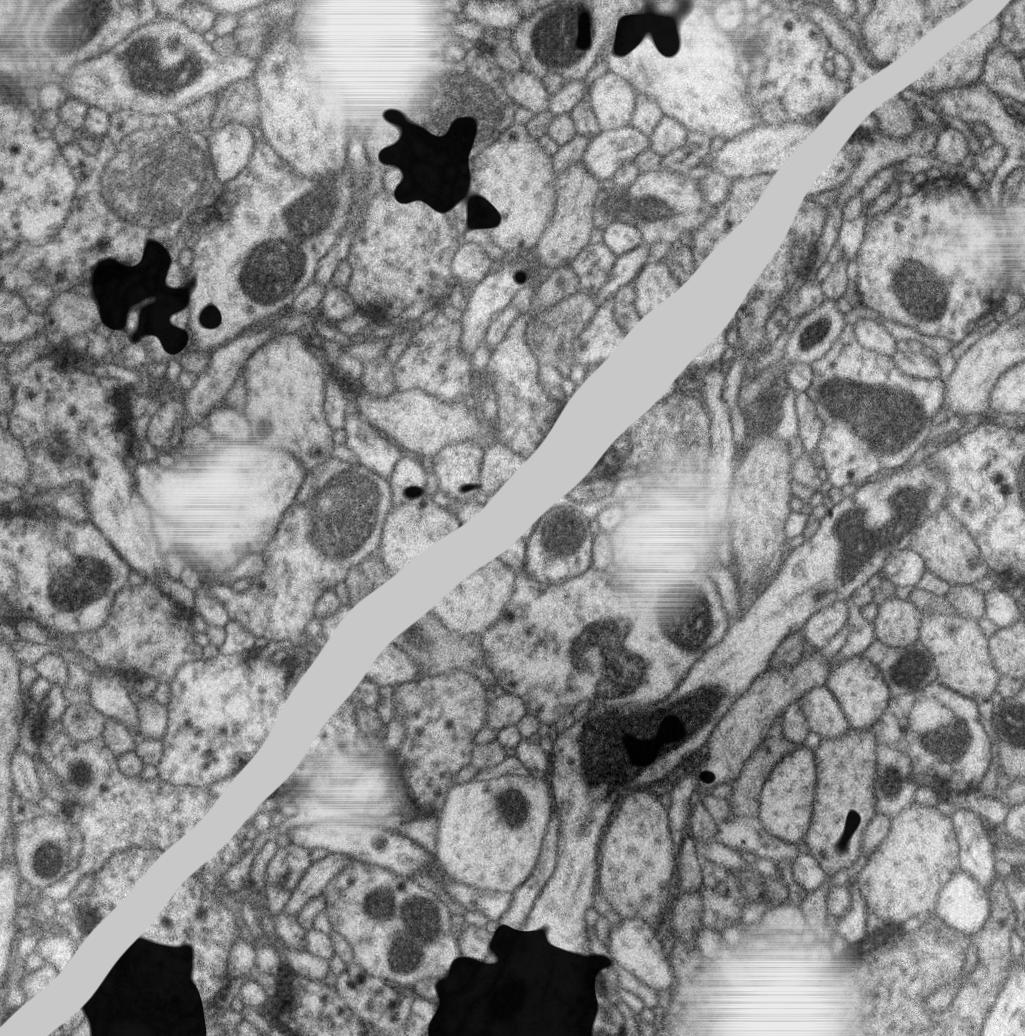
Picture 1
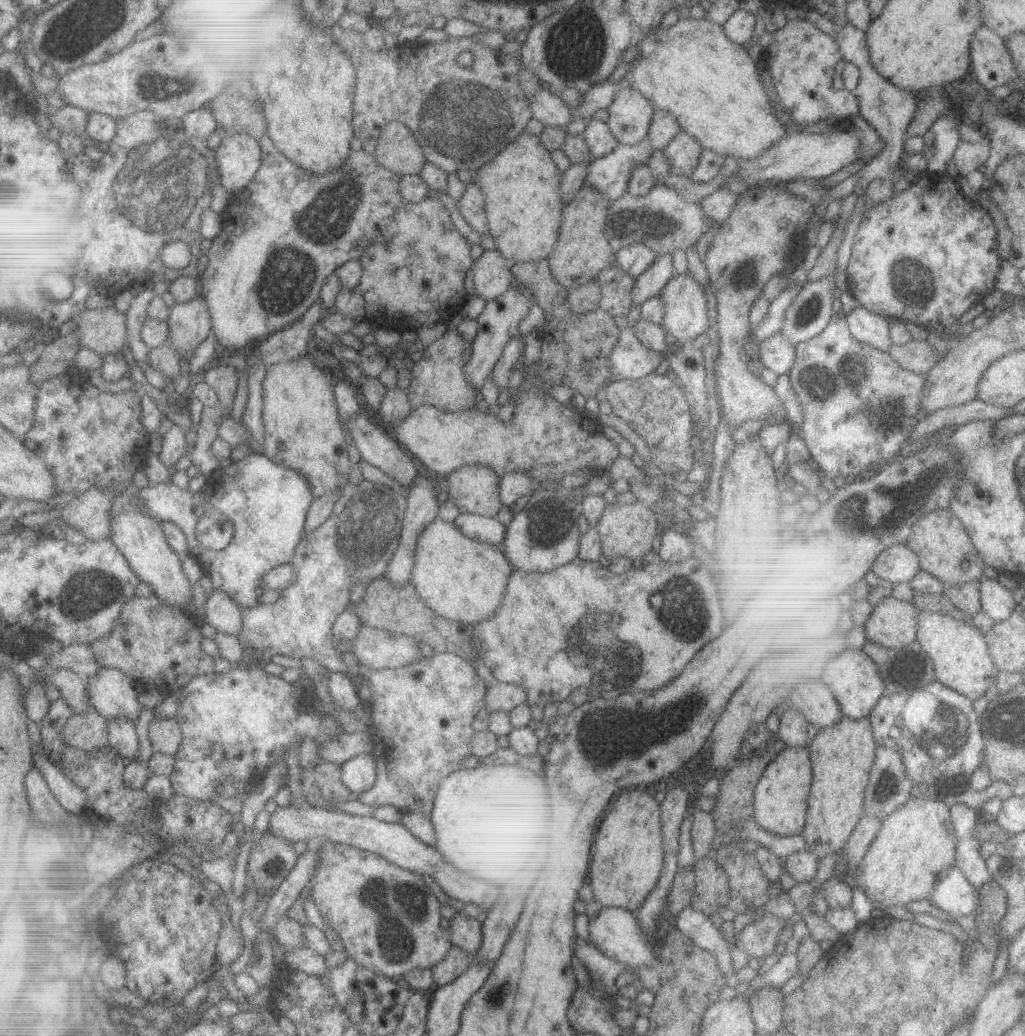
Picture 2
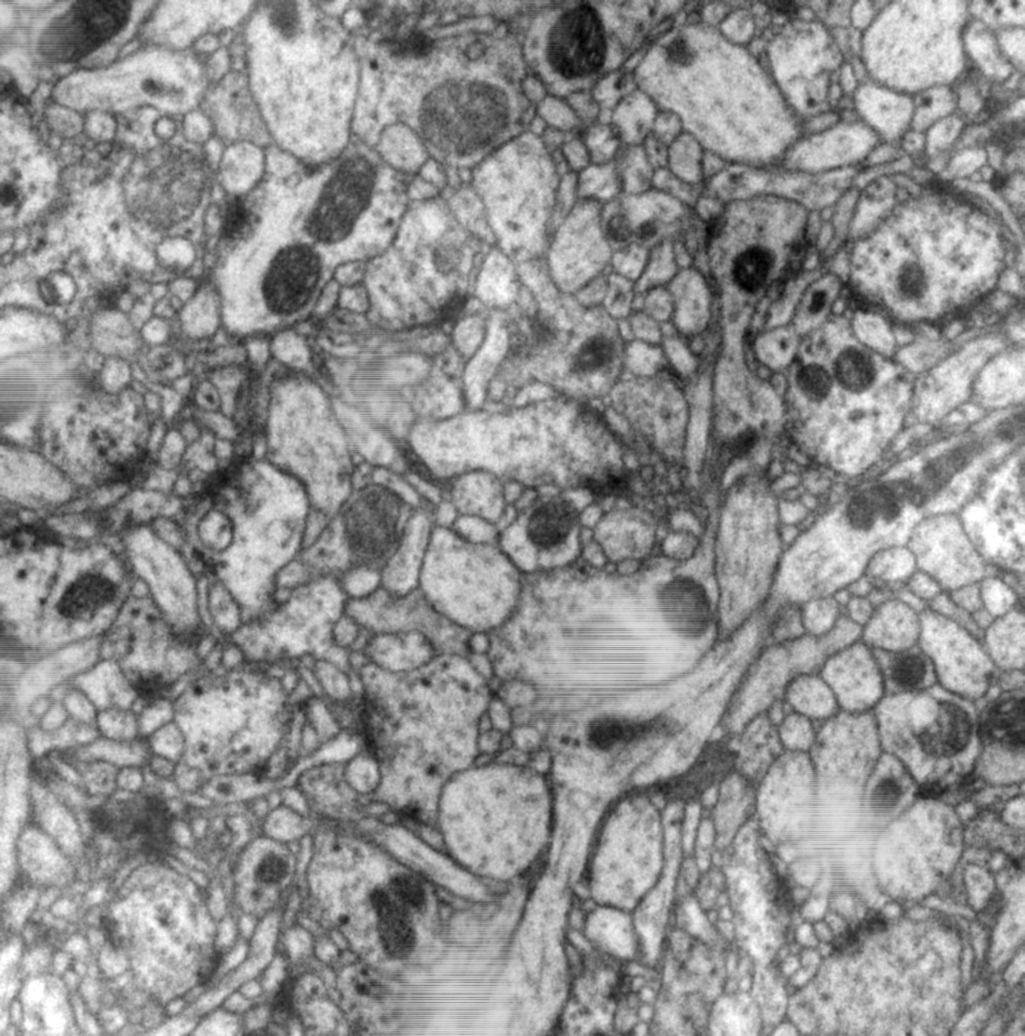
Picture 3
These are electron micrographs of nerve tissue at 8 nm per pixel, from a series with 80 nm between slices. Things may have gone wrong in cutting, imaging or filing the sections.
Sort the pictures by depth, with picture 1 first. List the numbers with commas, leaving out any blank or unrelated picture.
1, 2, 3

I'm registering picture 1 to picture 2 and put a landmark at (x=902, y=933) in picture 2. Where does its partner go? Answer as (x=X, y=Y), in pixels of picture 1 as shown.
(x=914, y=944)

